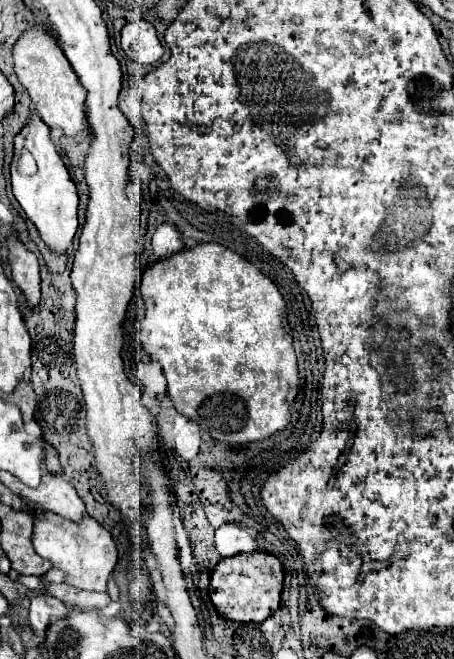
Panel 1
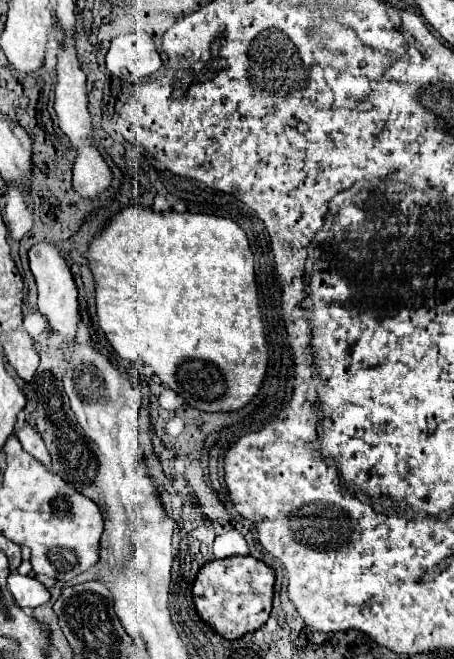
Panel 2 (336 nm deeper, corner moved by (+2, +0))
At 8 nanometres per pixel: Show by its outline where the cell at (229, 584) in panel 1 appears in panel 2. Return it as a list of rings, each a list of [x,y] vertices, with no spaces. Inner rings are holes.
[[[252,556],[206,562],[192,586],[192,598],[200,618],[226,640],[236,640],[248,632],[256,632],[270,616],[272,594],[274,570]]]

